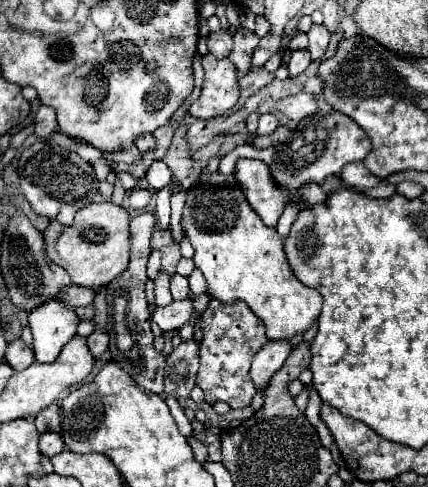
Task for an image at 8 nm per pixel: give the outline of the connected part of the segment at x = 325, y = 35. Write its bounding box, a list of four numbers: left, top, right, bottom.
[307,24,329,60]

